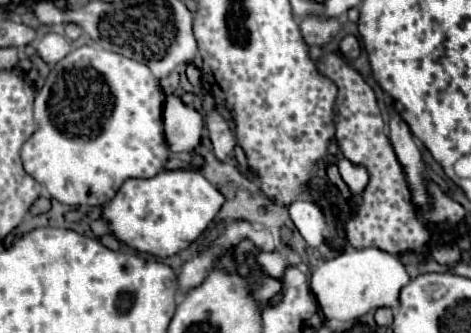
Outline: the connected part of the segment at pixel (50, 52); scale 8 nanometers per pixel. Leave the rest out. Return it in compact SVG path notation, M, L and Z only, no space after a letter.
M48 32L46 36L42 36L38 42L36 42L36 54L48 64L48 66L54 66L56 62L60 62L70 50L72 50L72 44L58 32Z

